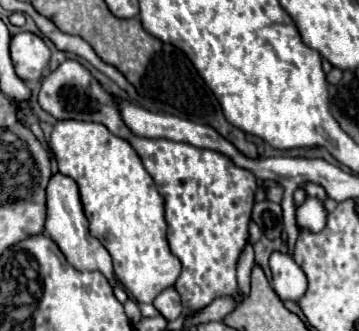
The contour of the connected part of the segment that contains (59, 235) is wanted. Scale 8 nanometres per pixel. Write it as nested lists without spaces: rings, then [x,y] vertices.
[[[56,173],[50,183],[48,183],[48,219],[46,219],[46,235],[60,247],[60,251],[64,253],[64,257],[68,259],[68,263],[78,269],[78,271],[98,271],[102,273],[110,285],[114,287],[118,281],[116,281],[116,275],[114,275],[114,267],[112,267],[112,257],[110,253],[106,251],[106,247],[94,239],[90,233],[88,233],[88,221],[84,217],[84,211],[82,211],[82,203],[80,203],[80,193],[78,193],[78,187],[74,183],[74,179],[68,179],[60,173]]]

